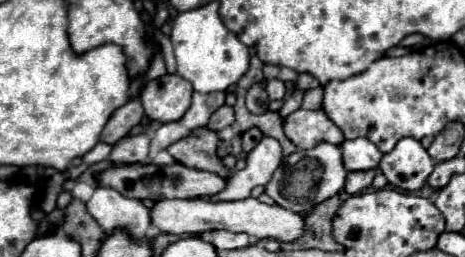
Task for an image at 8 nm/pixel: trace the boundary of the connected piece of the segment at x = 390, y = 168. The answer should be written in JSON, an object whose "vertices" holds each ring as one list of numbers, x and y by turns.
{"vertices":[[401,138,397,146,391,152,383,154,379,162,379,170,387,176,389,184,407,192,419,190,433,168,435,162,415,138]]}

